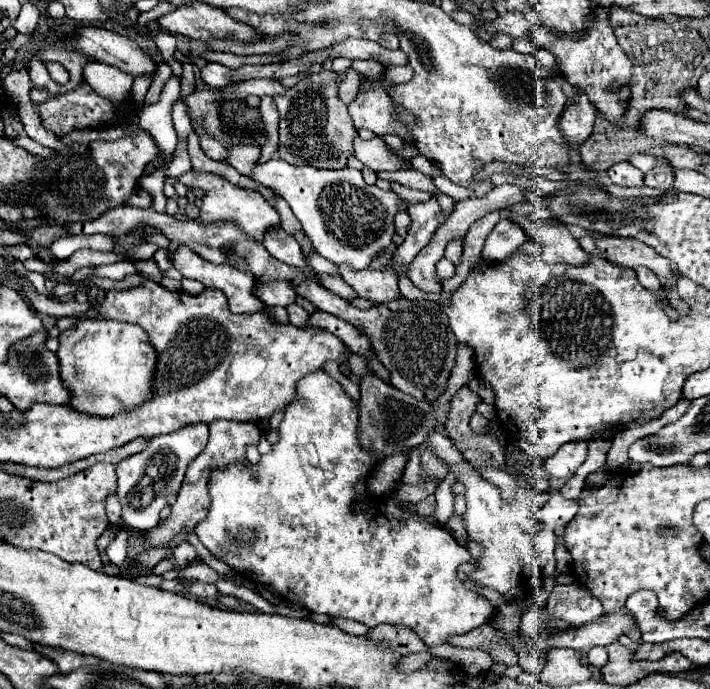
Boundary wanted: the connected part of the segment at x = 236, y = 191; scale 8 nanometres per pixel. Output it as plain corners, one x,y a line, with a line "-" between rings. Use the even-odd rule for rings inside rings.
188,171
182,177
178,177
178,181
190,189
200,189
204,193
202,207
200,207
200,213
196,217
196,221
202,225
212,225
218,221
230,221
230,223
238,225
248,237
252,237
258,243
264,241
264,235
270,227
280,227
278,211
258,191
240,189
240,187
228,183
226,179
218,179
218,175
214,175
214,173

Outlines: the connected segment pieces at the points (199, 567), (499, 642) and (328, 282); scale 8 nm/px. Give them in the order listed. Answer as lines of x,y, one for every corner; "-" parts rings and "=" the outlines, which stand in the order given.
192,561
186,569
182,569
182,571
170,571
170,573
164,573
162,575
164,579
176,579
176,577
184,577
184,579
190,579
190,577
194,577
194,579
198,579
198,581
204,581
204,583
216,583
218,579
220,579
220,575
216,573
216,571
212,571
206,563
202,563
202,561
=
488,623
482,625
482,627
478,627
478,629
474,629
474,631
470,631
468,635
452,637
452,639
448,639
448,643
456,645
456,647
482,649
482,651
490,653
494,661
500,661
500,663
506,663
506,665
518,663
518,655
514,653
514,649
=
320,275
320,281
326,289
330,289
332,293
340,295
342,299
352,299
356,297
356,291
340,277
340,275

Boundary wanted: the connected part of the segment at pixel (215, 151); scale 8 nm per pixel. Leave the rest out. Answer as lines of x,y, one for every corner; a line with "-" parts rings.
190,117
190,120
193,129
199,136
200,146
206,156
216,161
226,160
226,157
228,157
226,146
217,139
210,137
208,133
206,133
206,130
202,129
202,127
200,127
192,117

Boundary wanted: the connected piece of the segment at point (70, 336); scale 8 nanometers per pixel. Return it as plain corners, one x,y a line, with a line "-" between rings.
78,319
78,323
58,337
60,375
72,391
70,407
90,415
114,415
114,411
132,409
152,391
156,353
142,327
106,319

